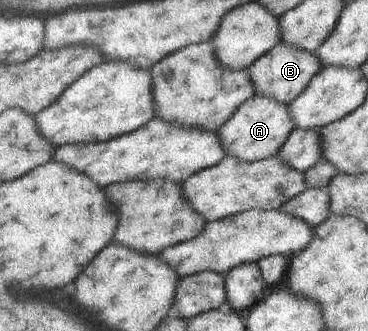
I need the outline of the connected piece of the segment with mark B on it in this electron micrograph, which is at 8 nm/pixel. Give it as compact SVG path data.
M280 43L265 57L257 60L248 69L248 72L250 72L252 84L254 84L254 90L256 90L258 96L275 98L276 102L290 106L293 100L296 100L308 89L310 82L322 69L322 62L320 62L320 58L316 54Z

